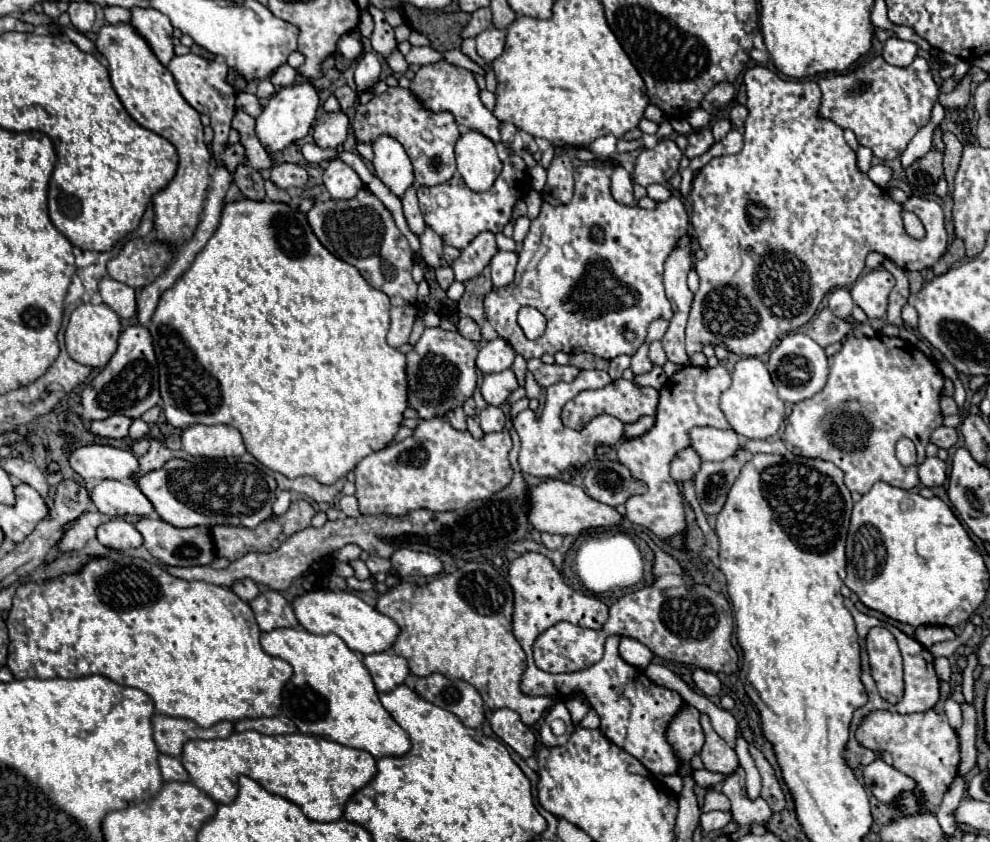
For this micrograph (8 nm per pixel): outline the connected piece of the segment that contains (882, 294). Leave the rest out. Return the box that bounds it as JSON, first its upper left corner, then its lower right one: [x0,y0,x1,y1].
[851,267,895,319]

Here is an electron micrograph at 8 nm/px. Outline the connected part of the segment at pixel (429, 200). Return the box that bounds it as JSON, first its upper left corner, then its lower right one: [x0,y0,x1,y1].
[419,153,527,249]

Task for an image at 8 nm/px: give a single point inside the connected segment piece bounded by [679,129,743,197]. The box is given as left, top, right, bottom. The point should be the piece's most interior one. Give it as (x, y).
(733, 142)

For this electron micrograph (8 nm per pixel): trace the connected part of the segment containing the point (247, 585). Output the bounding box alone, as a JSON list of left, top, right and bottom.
[231,579,259,601]

